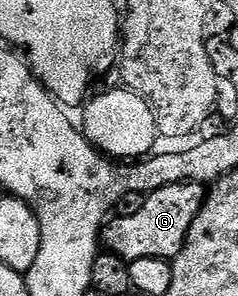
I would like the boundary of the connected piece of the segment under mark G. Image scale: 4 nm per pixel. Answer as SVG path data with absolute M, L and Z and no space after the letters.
M176 183L160 187L158 191L151 191L145 195L145 204L139 213L132 217L117 215L110 218L103 228L104 250L129 260L130 263L139 261L140 258L161 258L171 261L182 249L187 241L187 235L195 217L199 217L199 209L203 209L207 187L204 183Z

